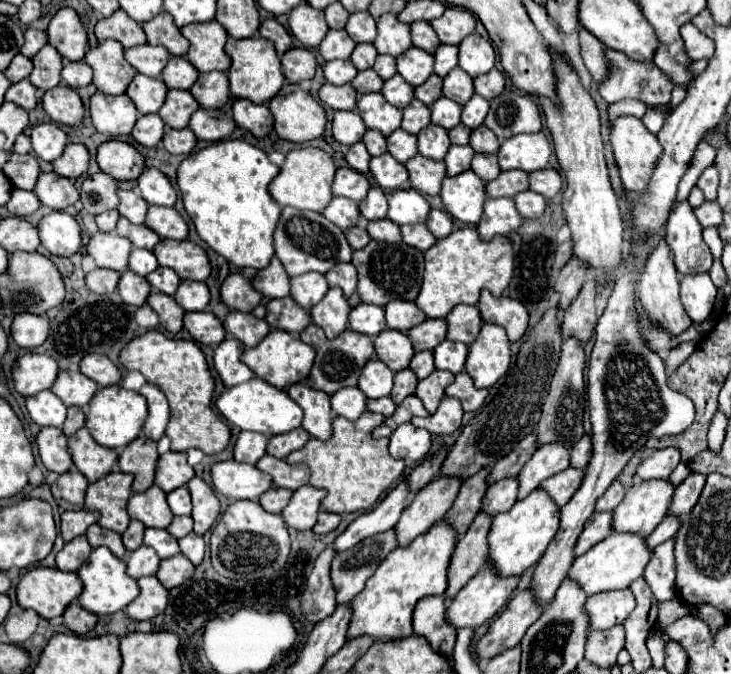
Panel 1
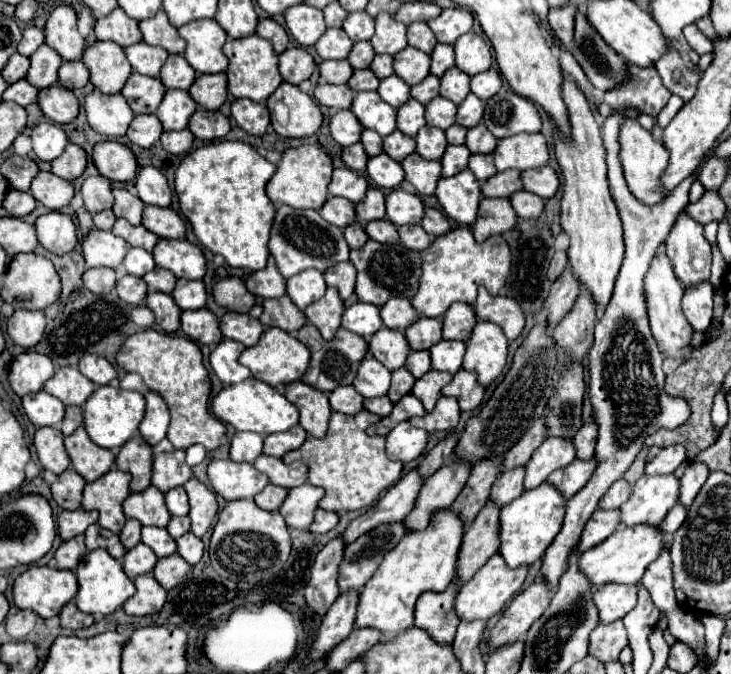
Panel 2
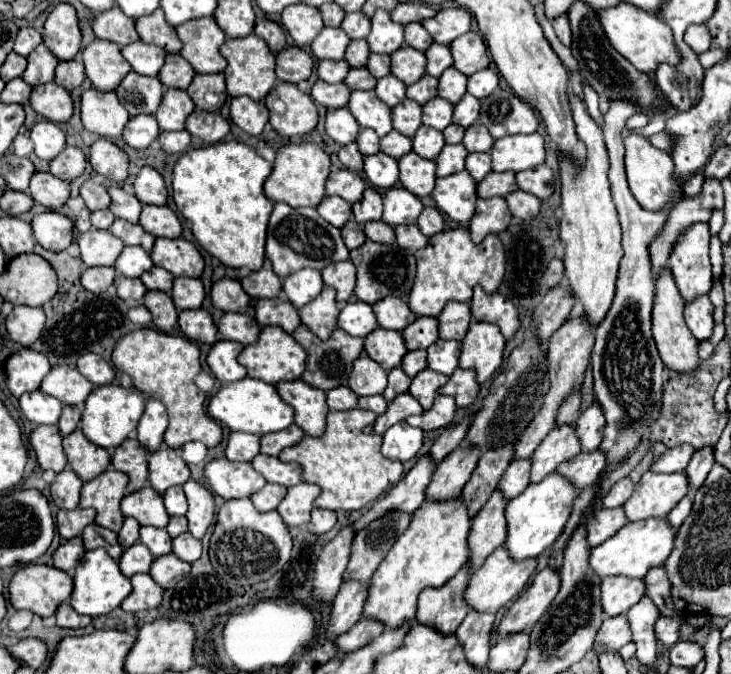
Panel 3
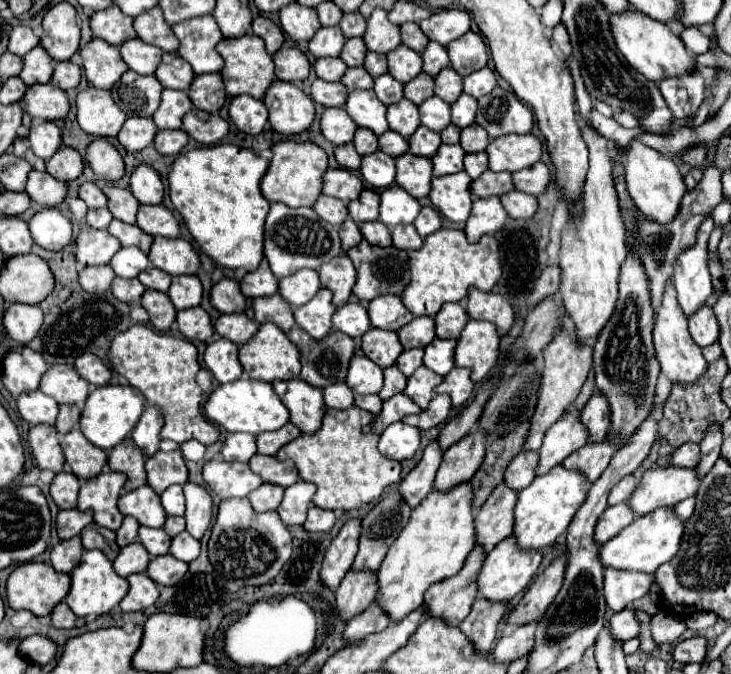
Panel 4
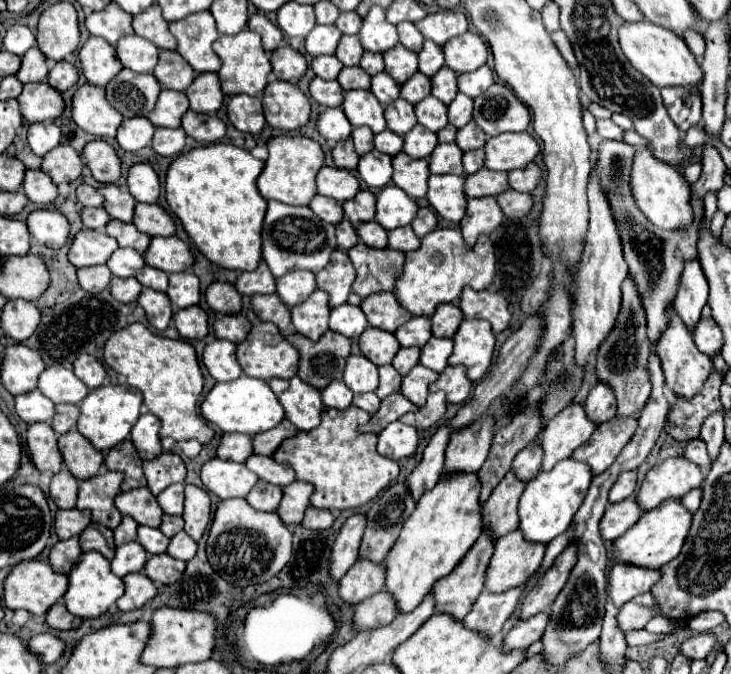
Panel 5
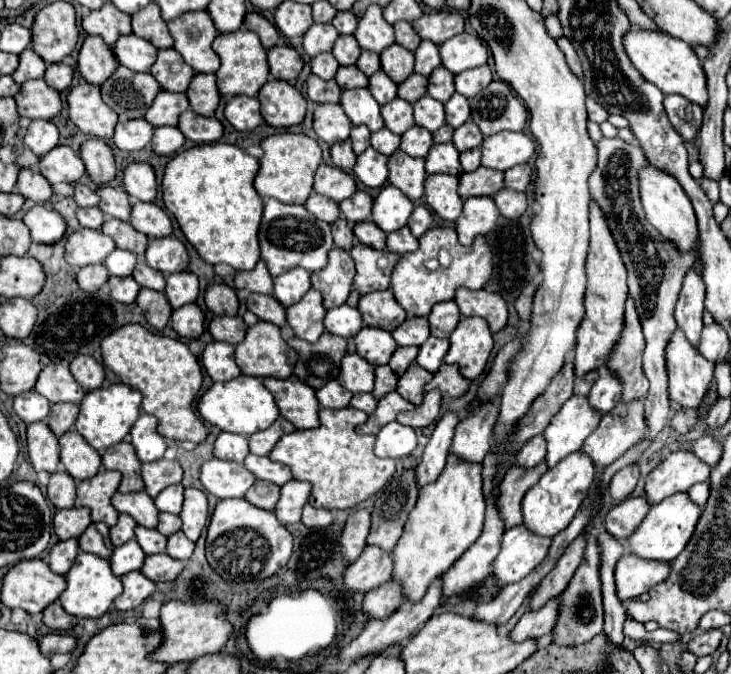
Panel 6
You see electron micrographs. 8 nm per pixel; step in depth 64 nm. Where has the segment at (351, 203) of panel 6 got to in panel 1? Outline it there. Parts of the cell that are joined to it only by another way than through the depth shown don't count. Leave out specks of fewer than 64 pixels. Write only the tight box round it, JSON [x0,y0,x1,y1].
[360,188,388,220]

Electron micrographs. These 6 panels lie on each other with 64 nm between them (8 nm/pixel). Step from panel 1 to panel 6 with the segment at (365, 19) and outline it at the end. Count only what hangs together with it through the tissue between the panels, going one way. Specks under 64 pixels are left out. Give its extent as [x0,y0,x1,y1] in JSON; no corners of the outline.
[332,10,356,34]

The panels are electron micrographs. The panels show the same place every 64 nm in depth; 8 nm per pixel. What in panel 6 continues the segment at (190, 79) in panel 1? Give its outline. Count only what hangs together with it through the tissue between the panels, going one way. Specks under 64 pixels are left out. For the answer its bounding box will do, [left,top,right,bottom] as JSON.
[150,48,194,92]

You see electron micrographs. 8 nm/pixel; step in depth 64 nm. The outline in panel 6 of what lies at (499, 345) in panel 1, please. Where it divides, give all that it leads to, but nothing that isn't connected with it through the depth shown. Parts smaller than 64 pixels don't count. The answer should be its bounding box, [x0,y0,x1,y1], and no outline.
[444,318,494,380]

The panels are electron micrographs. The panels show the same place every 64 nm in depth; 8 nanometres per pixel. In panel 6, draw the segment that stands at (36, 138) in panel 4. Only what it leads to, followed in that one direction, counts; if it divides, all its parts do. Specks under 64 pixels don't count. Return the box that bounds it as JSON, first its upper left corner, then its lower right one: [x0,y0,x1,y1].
[24,120,58,156]

